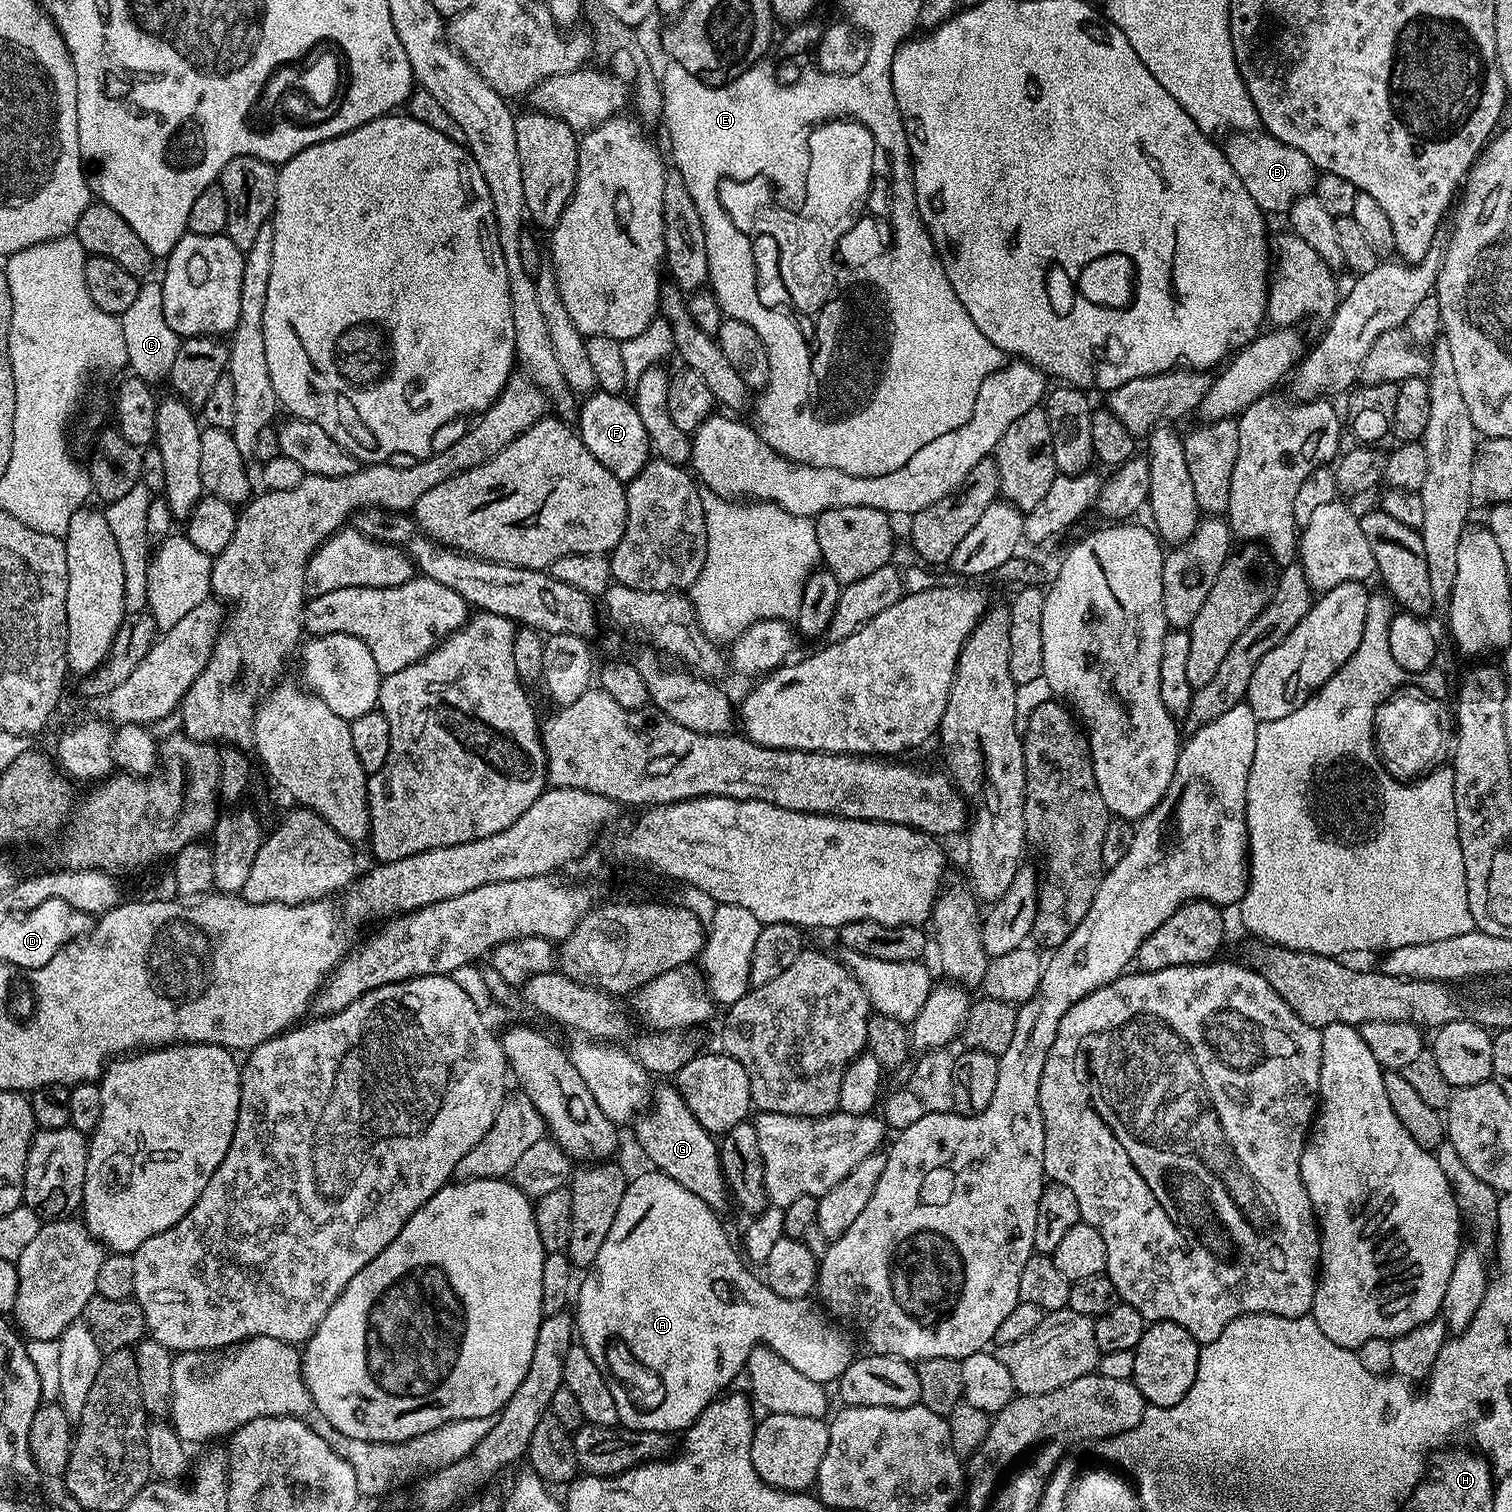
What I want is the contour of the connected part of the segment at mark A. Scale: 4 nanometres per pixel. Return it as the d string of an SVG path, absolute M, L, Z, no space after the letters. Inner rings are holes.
M647 1171L642 1173L641 1176L635 1177L633 1175L629 1179L626 1194L622 1194L622 1204L618 1206L618 1214L614 1214L614 1226L610 1226L610 1234L606 1234L606 1242L602 1242L602 1250L598 1250L598 1258L594 1258L592 1267L583 1273L584 1281L581 1284L579 1281L578 1291L574 1296L574 1308L576 1304L574 1328L578 1333L579 1343L584 1345L584 1349L590 1354L590 1358L594 1358L598 1370L602 1370L602 1378L606 1378L606 1386L610 1386L610 1395L614 1397L614 1406L618 1406L620 1424L625 1428L633 1428L639 1432L675 1434L676 1431L679 1433L681 1430L688 1429L692 1425L693 1419L702 1414L702 1410L707 1404L717 1399L731 1385L732 1380L745 1371L747 1356L756 1344L764 1344L770 1350L776 1351L786 1362L790 1362L790 1365L794 1366L799 1373L806 1374L814 1382L828 1386L831 1385L831 1380L832 1383L839 1381L840 1375L848 1369L848 1365L854 1359L854 1351L852 1352L847 1338L844 1337L843 1330L845 1331L845 1329L831 1319L828 1319L829 1321L824 1320L824 1316L826 1317L825 1309L819 1303L816 1303L817 1305L811 1304L811 1299L787 1300L778 1294L774 1294L772 1287L761 1277L759 1280L751 1272L753 1269L747 1263L744 1263L744 1265L740 1262L742 1256L737 1245L736 1248L732 1245L727 1230L720 1225L720 1220L716 1217L719 1215L709 1204L702 1202L702 1198L698 1198L698 1194L690 1194L690 1190L686 1190L686 1186L678 1186L678 1182L674 1182L674 1178L670 1178L664 1172ZM628 1352L642 1367L649 1368L660 1379L660 1384L664 1387L664 1397L660 1400L660 1408L640 1408L640 1403L644 1400L643 1394L632 1392L631 1386L628 1385L627 1374L620 1369L620 1363L627 1358Z

